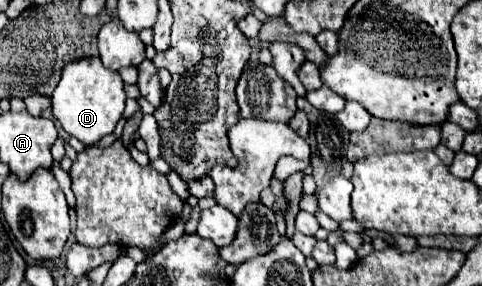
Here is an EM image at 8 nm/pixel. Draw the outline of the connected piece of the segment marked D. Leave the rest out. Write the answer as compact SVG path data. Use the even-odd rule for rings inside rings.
M77 58L73 62L67 62L63 76L51 96L53 102L53 116L59 120L59 124L81 140L85 146L91 146L99 142L103 136L111 134L119 118L125 110L125 90L123 80L117 72L103 66L101 58Z

